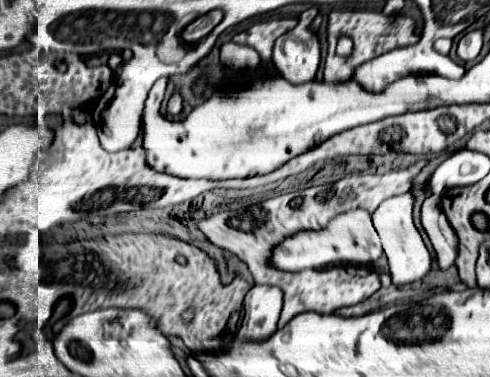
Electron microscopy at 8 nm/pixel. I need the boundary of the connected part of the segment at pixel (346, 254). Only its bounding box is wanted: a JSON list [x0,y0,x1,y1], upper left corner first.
[274,209,382,271]

